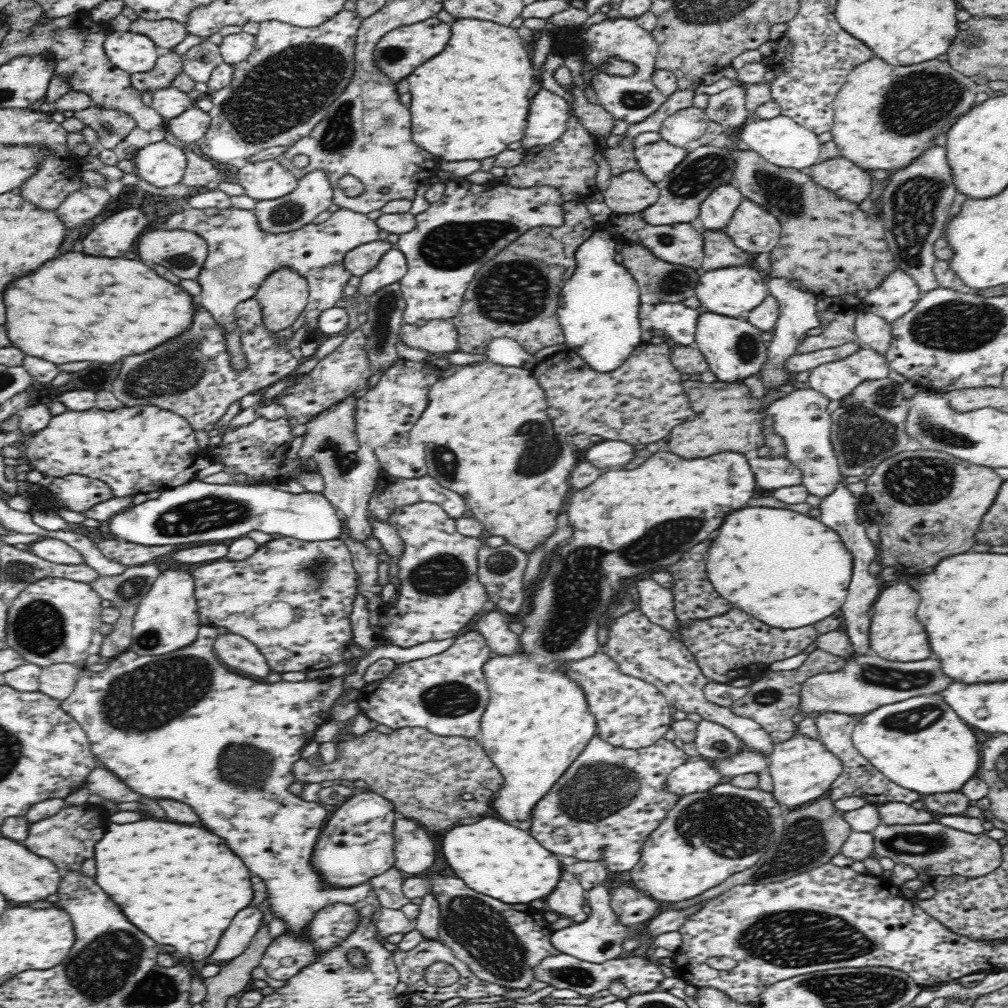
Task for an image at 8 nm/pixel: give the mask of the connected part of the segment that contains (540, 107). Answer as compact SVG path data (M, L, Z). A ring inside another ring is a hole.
M541 88L530 108L522 146L532 149L532 146L542 147L558 140L566 132L571 115L571 105L563 97Z

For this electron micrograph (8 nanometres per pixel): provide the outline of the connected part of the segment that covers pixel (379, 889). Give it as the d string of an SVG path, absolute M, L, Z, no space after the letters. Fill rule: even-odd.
M394 867L380 876L370 878L368 883L384 908L401 910L405 904L411 902L402 891L402 884L404 884L402 872Z

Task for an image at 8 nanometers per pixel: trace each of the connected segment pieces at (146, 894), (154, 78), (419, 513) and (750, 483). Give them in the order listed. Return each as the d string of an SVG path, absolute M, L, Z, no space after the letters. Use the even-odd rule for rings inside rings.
M138 820L132 824L110 824L110 828L106 830L106 836L98 842L96 848L96 864L98 864L98 874L96 874L96 882L120 904L122 912L128 916L130 922L134 922L138 928L142 928L142 932L146 932L150 938L154 938L158 944L170 944L176 946L179 954L188 956L192 960L202 960L206 958L218 944L220 936L224 934L224 930L230 926L232 918L248 908L254 902L254 888L252 888L252 880L250 880L250 870L246 868L246 864L226 846L226 840L216 836L214 832L206 830L206 828L198 828L192 824L178 824L178 822L164 822L164 820Z
M161 51L154 70L131 75L132 85L140 92L146 89L154 92L156 89L170 86L174 77L183 71L182 58L173 54L172 51Z
M418 502L394 510L391 525L404 540L404 554L398 560L402 581L397 606L382 606L375 628L381 640L408 648L430 640L455 638L489 600L477 575L476 554L482 539L459 534L455 520L430 502Z
M658 452L658 454L652 454L644 464L640 464L634 470L606 472L596 482L592 482L590 486L586 486L586 488L582 488L582 490L578 490L578 492L572 494L570 504L568 504L568 518L570 518L570 524L574 526L574 534L568 540L568 544L558 546L556 552L550 556L550 560L546 562L544 576L538 580L536 588L534 588L534 592L530 596L530 608L528 608L528 612L518 618L520 620L519 623L523 626L523 631L518 635L519 649L507 655L497 655L489 658L483 664L484 666L482 666L483 674L488 683L488 689L490 689L490 700L488 706L486 706L486 710L484 710L484 714L482 714L482 722L480 722L480 742L483 749L488 752L488 756L492 758L494 766L504 776L502 792L494 800L494 808L496 808L496 812L504 820L526 820L528 814L530 814L530 810L534 808L534 804L549 791L549 788L558 780L558 777L562 776L564 770L576 760L576 757L586 748L588 742L597 735L595 716L592 716L592 713L588 710L586 693L584 693L582 685L576 683L576 679L568 677L569 674L567 674L567 670L563 670L562 664L590 658L590 656L594 656L594 654L600 651L598 630L600 630L601 625L607 619L606 612L610 610L610 606L616 606L616 604L621 602L620 594L626 588L624 584L628 580L636 582L636 580L640 580L641 578L649 577L655 571L666 570L668 566L676 564L684 556L684 552L688 552L696 544L704 542L722 524L724 512L746 507L746 502L754 496L756 487L757 484L755 483L753 472L750 469L750 465L748 465L748 458L745 455L726 452L702 458L682 458L682 456L678 456L674 452Z

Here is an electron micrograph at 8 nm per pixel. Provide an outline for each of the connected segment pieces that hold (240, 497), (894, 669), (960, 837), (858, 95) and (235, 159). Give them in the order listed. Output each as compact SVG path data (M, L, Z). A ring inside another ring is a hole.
M196 478L162 491L158 498L132 505L108 521L107 532L112 536L146 546L229 543L253 530L314 542L336 540L344 530L336 508L323 493L294 494L272 489L265 483L249 486L208 484Z
M853 654L852 659L848 660L840 671L816 674L803 682L799 692L797 713L798 716L802 714L806 716L806 714L838 712L861 717L886 704L902 702L914 696L940 694L948 690L952 682L954 678L950 678L944 672L942 662L934 658L916 662L892 662L880 656Z
M940 823L926 824L882 824L874 830L874 853L876 858L888 856L896 863L902 862L912 867L927 881L939 880L952 874L959 876L984 876L998 868L1001 861L1001 845L998 840L982 834L968 834Z
M872 58L849 72L846 82L834 99L832 140L839 152L842 152L848 160L856 162L858 166L866 170L886 169L894 172L922 156L930 148L934 136L946 132L954 124L956 116L968 112L968 108L974 106L974 98L981 89L983 87L977 85L971 78L966 78L966 75L954 70L948 62L942 62L938 58L924 64L906 66L890 66L880 58ZM898 78L908 80L906 82L908 92L898 90L900 88Z
M342 10L314 28L300 28L278 20L260 23L253 54L231 65L231 83L210 96L213 103L209 111L210 128L198 141L201 155L239 169L247 163L248 158L263 150L296 144L308 136L314 126L325 118L327 108L344 92L355 73L356 36L361 22L355 11Z

